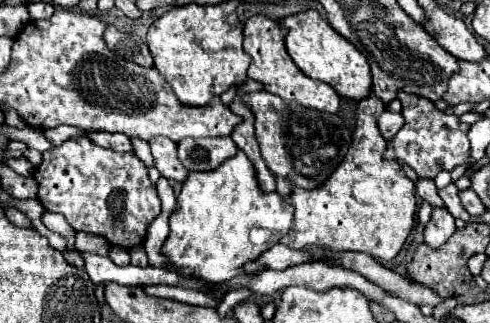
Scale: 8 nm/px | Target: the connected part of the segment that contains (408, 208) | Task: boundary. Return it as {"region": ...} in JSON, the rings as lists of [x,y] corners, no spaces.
{"region":[[[373,91],[357,101],[357,125],[353,143],[343,163],[333,171],[323,187],[313,191],[293,189],[289,203],[295,207],[291,231],[281,239],[291,249],[323,245],[331,251],[363,251],[381,261],[397,257],[405,245],[417,211],[415,183],[405,175],[401,163],[383,159],[387,139],[377,129],[377,119],[385,105]]]}

